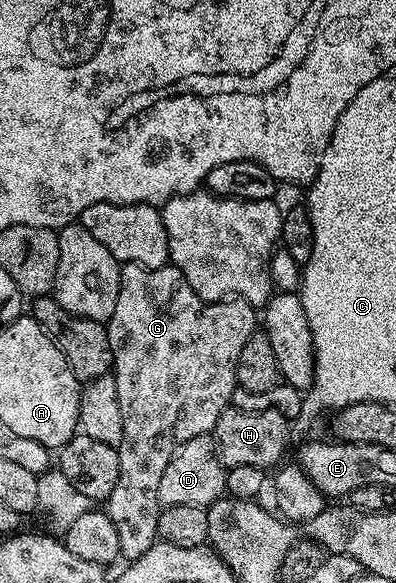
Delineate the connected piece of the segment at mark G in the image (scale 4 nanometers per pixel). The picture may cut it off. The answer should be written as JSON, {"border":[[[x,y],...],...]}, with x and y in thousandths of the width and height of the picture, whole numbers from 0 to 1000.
{"border":[[[343,451],[308,453],[301,468],[301,501],[295,503],[295,523],[285,530],[285,537],[265,549],[270,576],[275,578],[275,599],[285,605],[285,619],[280,621],[285,642],[290,645],[290,659],[295,660],[295,695],[306,695],[306,729],[311,731],[311,755],[301,765],[301,810],[295,811],[295,832],[285,832],[285,846],[265,859],[265,875],[270,885],[285,894],[285,901],[295,901],[295,935],[301,937],[301,950],[313,961],[338,962],[359,955],[366,949],[376,949],[376,942],[402,925],[396,914],[396,894],[402,892],[402,878],[407,864],[396,852],[396,839],[407,832],[407,811],[417,811],[412,794],[437,791],[437,784],[460,770],[470,758],[487,750],[518,746],[540,741],[548,729],[548,715],[558,715],[558,708],[571,698],[586,696],[583,683],[591,667],[598,662],[593,642],[598,640],[598,612],[609,612],[609,599],[619,592],[619,585],[629,585],[629,578],[646,573],[649,568],[649,533],[634,521],[621,520],[601,509],[573,509],[561,516],[525,516],[510,513],[490,496],[477,489],[477,482],[467,482],[467,475],[457,468],[457,461],[429,455],[399,458],[396,461],[376,461],[359,458]]]}

